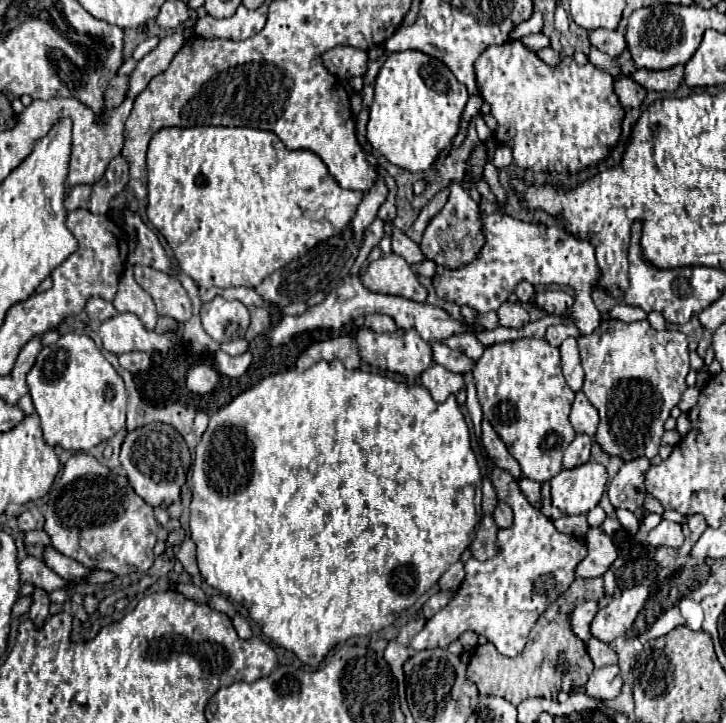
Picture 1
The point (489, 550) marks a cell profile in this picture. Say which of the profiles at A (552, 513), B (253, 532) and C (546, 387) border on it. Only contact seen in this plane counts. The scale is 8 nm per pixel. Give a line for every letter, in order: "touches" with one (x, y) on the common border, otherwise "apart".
A: apart
B: touches (476, 531)
C: apart

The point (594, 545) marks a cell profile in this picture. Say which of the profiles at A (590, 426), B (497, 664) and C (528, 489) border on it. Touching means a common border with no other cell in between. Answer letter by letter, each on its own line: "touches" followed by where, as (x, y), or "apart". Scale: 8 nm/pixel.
A: apart
B: touches (589, 577)
C: apart

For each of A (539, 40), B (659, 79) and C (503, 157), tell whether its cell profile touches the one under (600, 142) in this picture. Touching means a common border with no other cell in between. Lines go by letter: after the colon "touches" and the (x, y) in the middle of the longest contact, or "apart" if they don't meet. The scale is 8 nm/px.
A: touches (527, 47)
B: apart
C: touches (510, 148)

